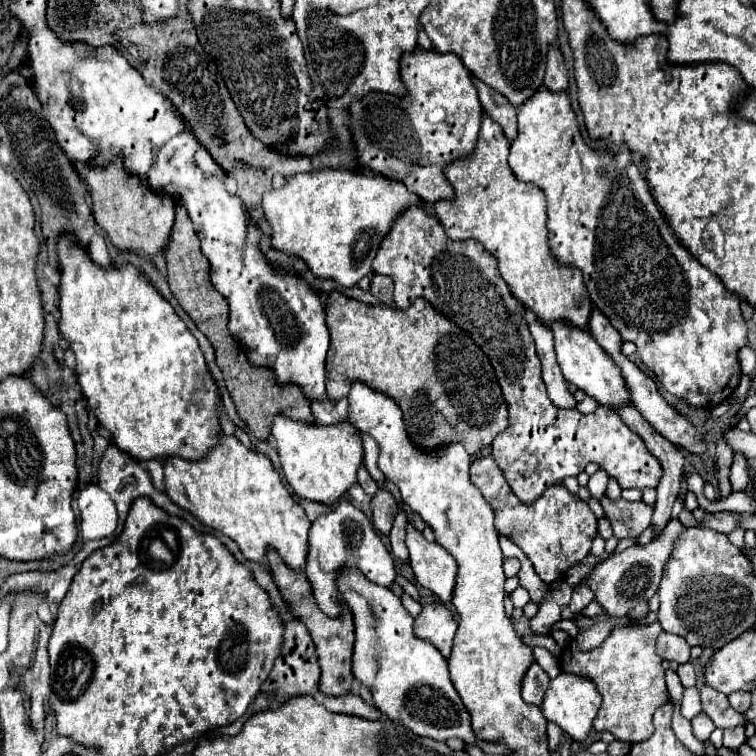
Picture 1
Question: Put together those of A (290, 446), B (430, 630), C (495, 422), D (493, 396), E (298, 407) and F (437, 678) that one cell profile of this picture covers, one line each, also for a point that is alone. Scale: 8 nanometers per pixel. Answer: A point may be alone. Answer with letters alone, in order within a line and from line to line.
A
B
C D
E
F

